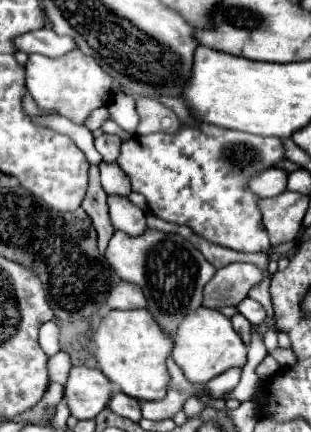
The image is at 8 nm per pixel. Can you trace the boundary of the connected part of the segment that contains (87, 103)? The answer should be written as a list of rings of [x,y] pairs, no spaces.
[[[78,50],[68,52],[60,58],[48,58],[40,54],[30,54],[26,62],[26,88],[34,102],[44,112],[58,112],[70,118],[74,124],[86,124],[92,110],[106,104],[112,92],[112,80],[102,72],[100,64]]]

